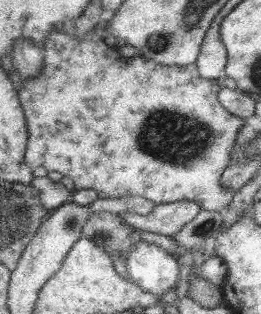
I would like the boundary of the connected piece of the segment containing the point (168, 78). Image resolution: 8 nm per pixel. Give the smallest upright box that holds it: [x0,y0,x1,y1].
[18,31,245,213]

